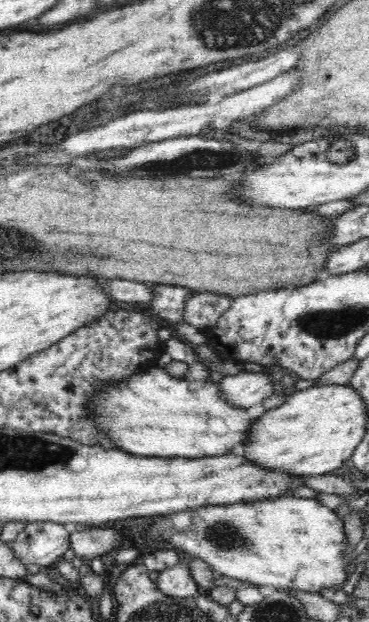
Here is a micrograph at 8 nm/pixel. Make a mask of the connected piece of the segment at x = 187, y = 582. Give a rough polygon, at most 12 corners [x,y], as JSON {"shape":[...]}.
{"shape":[[188,558],[159,573],[160,592],[194,598],[199,586]]}

